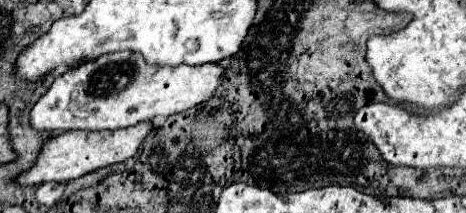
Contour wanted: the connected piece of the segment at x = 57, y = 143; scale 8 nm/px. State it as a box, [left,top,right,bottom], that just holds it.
[17,122,155,186]

